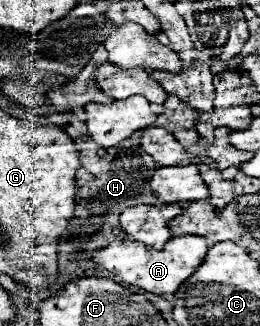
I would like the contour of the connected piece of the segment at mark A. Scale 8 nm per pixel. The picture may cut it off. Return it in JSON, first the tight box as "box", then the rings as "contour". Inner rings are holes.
{"box":[92,235,210,295],"contour":[[[196,235],[174,237],[168,241],[168,245],[162,251],[154,251],[144,243],[136,243],[136,241],[118,241],[114,245],[108,245],[106,249],[94,251],[92,259],[94,263],[112,271],[114,275],[120,275],[126,285],[144,289],[154,295],[166,295],[166,293],[176,293],[178,287],[202,265],[208,247],[210,247],[208,241]]]}

